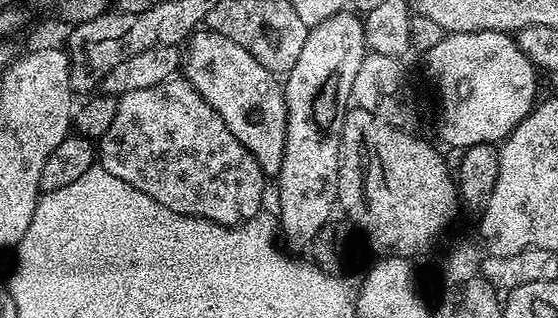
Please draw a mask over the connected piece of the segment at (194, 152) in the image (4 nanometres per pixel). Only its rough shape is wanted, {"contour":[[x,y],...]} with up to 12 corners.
{"contour":[[186,79],[118,98],[97,161],[186,217],[245,225],[257,159]]}

